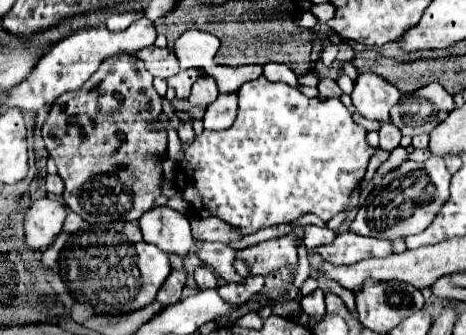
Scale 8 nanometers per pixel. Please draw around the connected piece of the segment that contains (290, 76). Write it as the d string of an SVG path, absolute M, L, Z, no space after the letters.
M265 64L265 78L267 80L279 80L279 82L291 82L297 84L297 76L293 74L293 70L285 64Z

